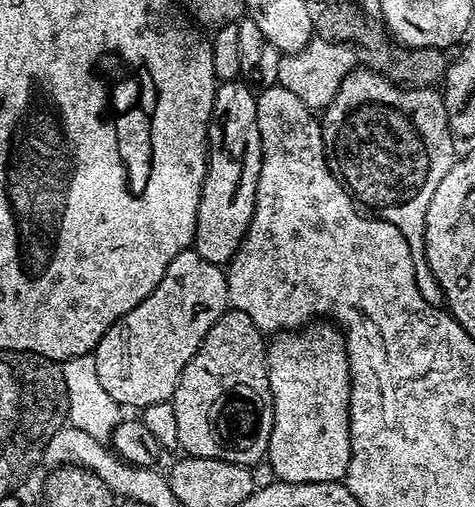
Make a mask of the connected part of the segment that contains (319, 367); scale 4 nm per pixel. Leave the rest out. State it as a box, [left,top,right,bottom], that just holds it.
[266,319,352,485]

